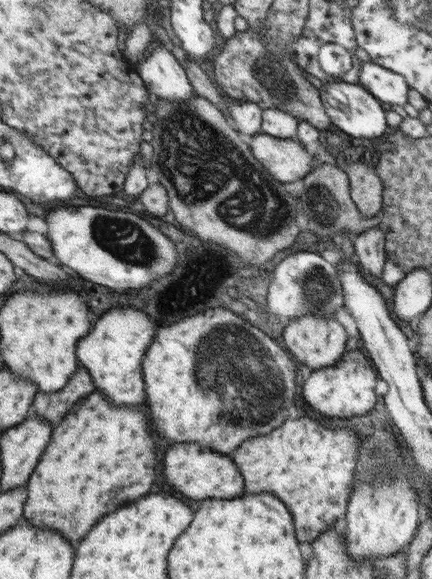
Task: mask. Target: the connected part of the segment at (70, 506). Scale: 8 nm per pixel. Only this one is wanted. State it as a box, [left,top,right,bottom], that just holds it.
[24,391,158,540]

